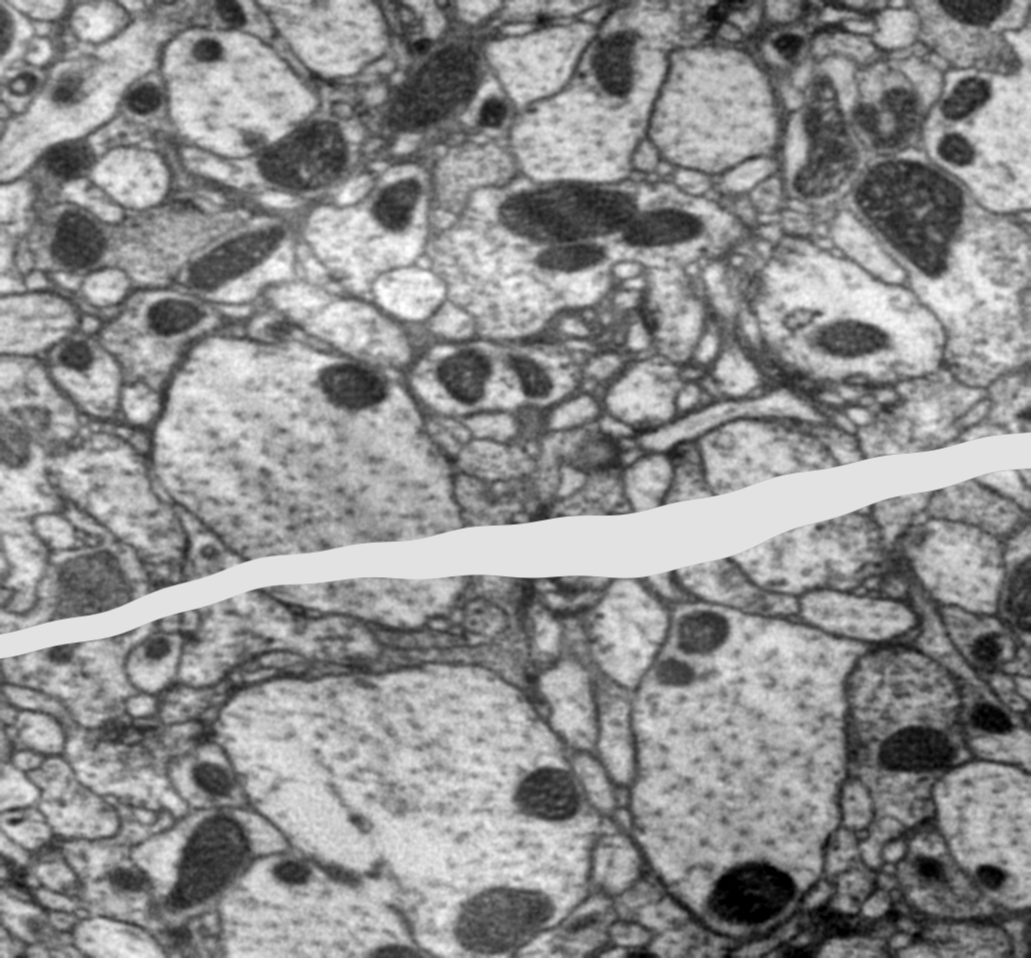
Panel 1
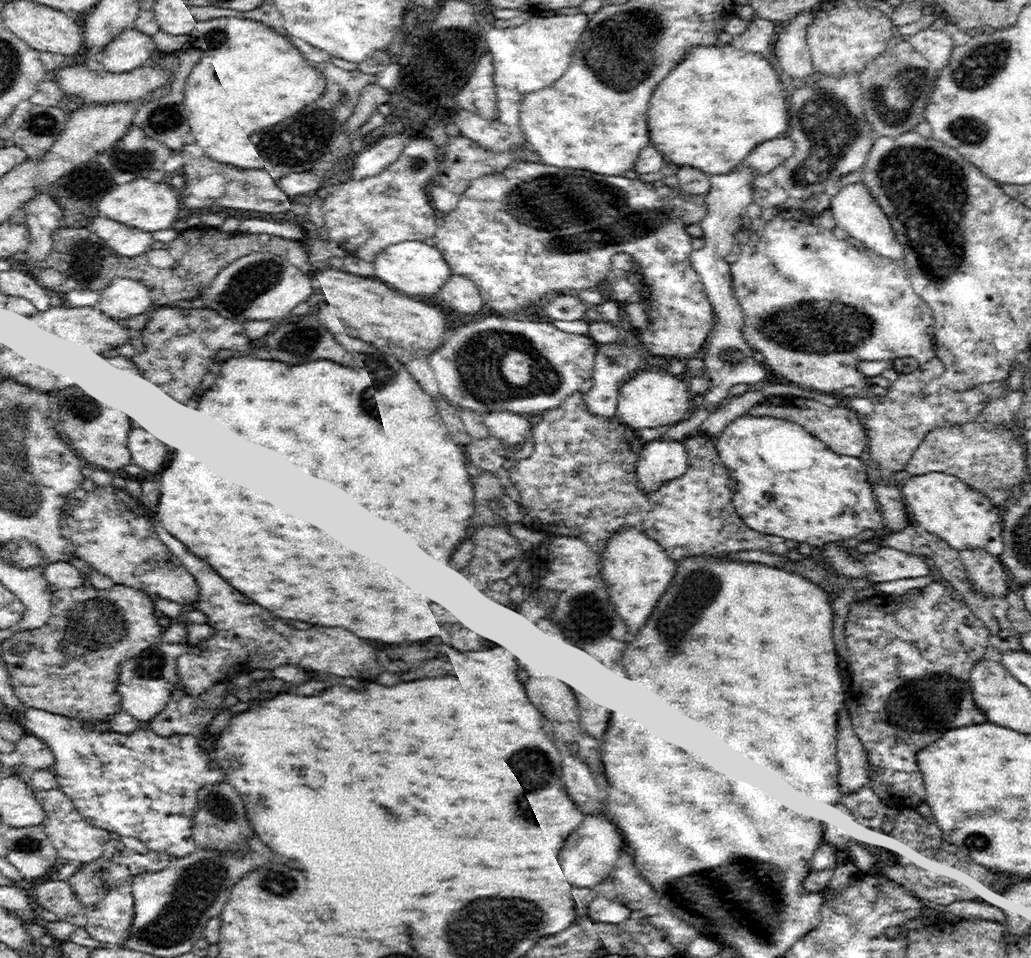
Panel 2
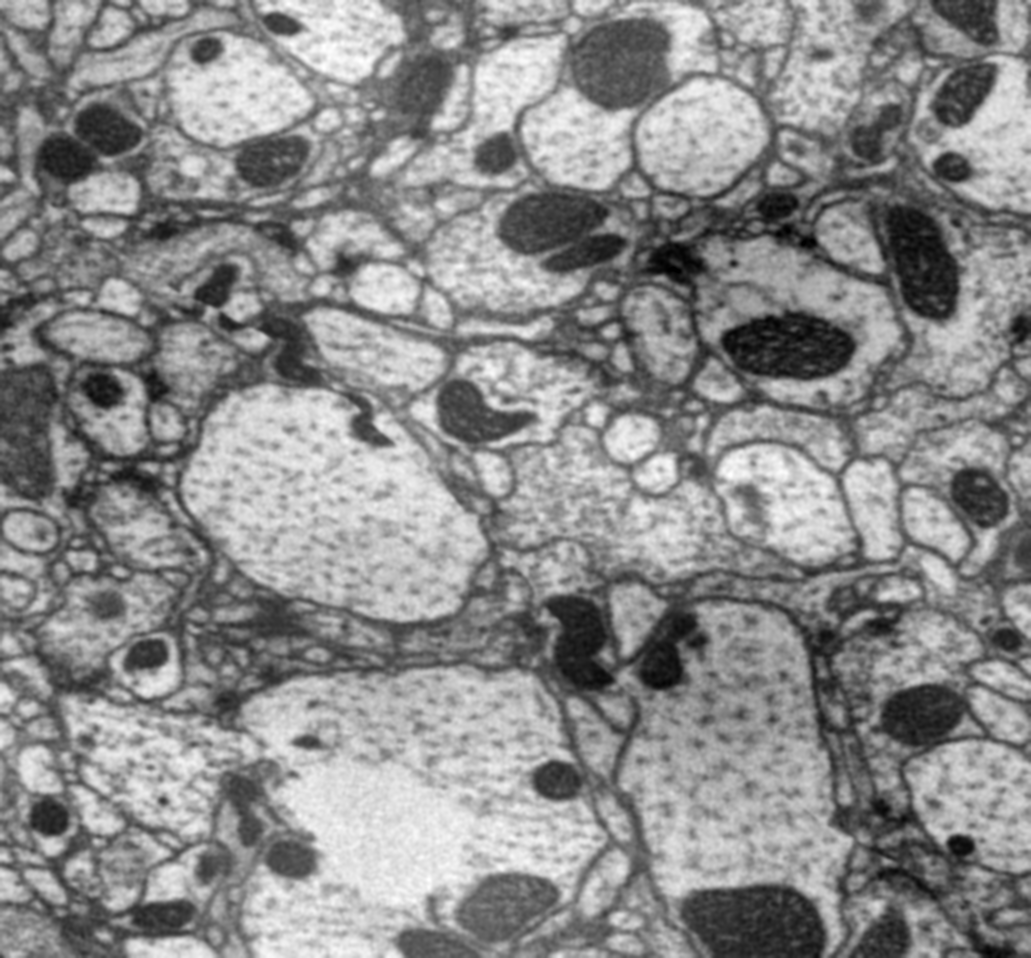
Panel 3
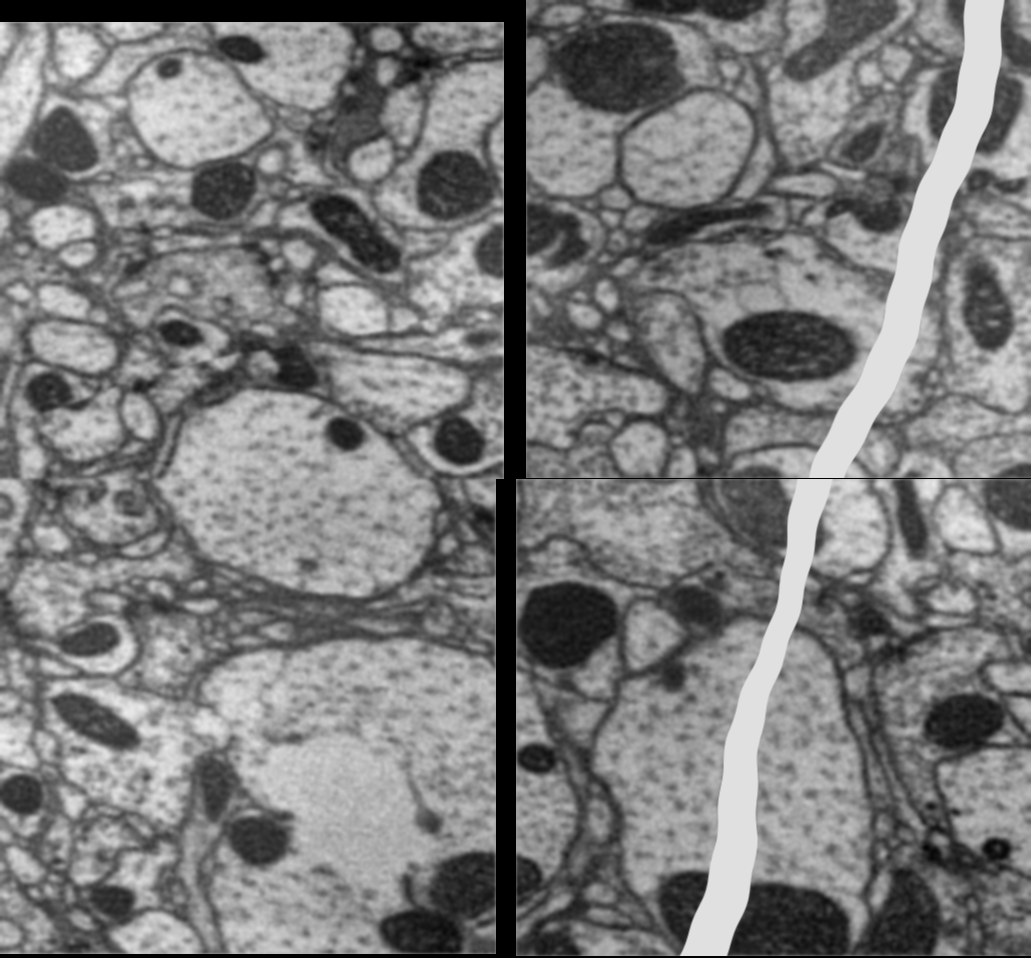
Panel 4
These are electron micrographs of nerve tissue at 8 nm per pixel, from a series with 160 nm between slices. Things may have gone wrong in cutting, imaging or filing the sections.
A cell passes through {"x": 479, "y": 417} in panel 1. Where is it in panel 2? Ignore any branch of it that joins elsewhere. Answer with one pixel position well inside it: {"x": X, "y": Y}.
{"x": 511, "y": 428}

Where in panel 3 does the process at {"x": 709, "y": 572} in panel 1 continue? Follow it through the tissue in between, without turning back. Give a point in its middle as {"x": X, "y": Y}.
{"x": 570, "y": 490}

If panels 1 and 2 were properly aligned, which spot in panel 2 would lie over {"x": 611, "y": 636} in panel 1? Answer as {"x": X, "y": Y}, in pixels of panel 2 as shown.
{"x": 608, "y": 574}

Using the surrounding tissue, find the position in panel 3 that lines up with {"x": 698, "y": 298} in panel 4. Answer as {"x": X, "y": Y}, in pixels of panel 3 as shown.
{"x": 690, "y": 300}

